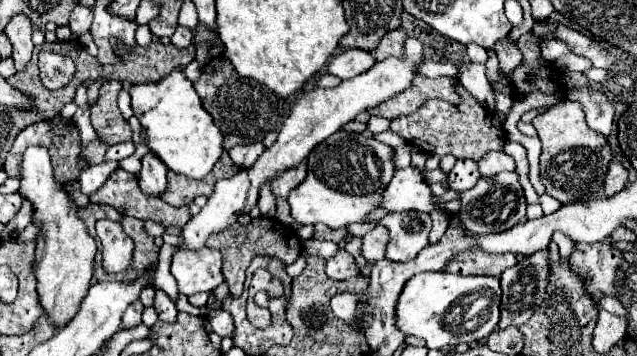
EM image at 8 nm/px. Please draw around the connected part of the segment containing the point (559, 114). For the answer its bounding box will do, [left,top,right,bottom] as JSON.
[532,100,614,204]

